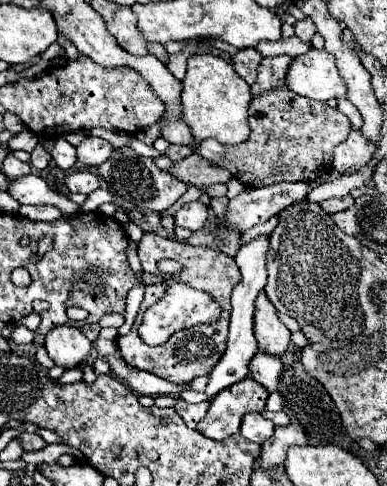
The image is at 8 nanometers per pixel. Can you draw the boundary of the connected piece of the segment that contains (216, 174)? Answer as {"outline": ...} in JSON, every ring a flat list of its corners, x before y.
{"outline":[[193,152,191,156,187,156,179,162,173,162,173,166,167,172,173,174,175,178,179,178,181,182,185,182,187,186,193,184,197,188,205,188,215,182,225,184,231,180,231,174,227,174,227,170,211,164,209,160,205,160,197,152]]}

